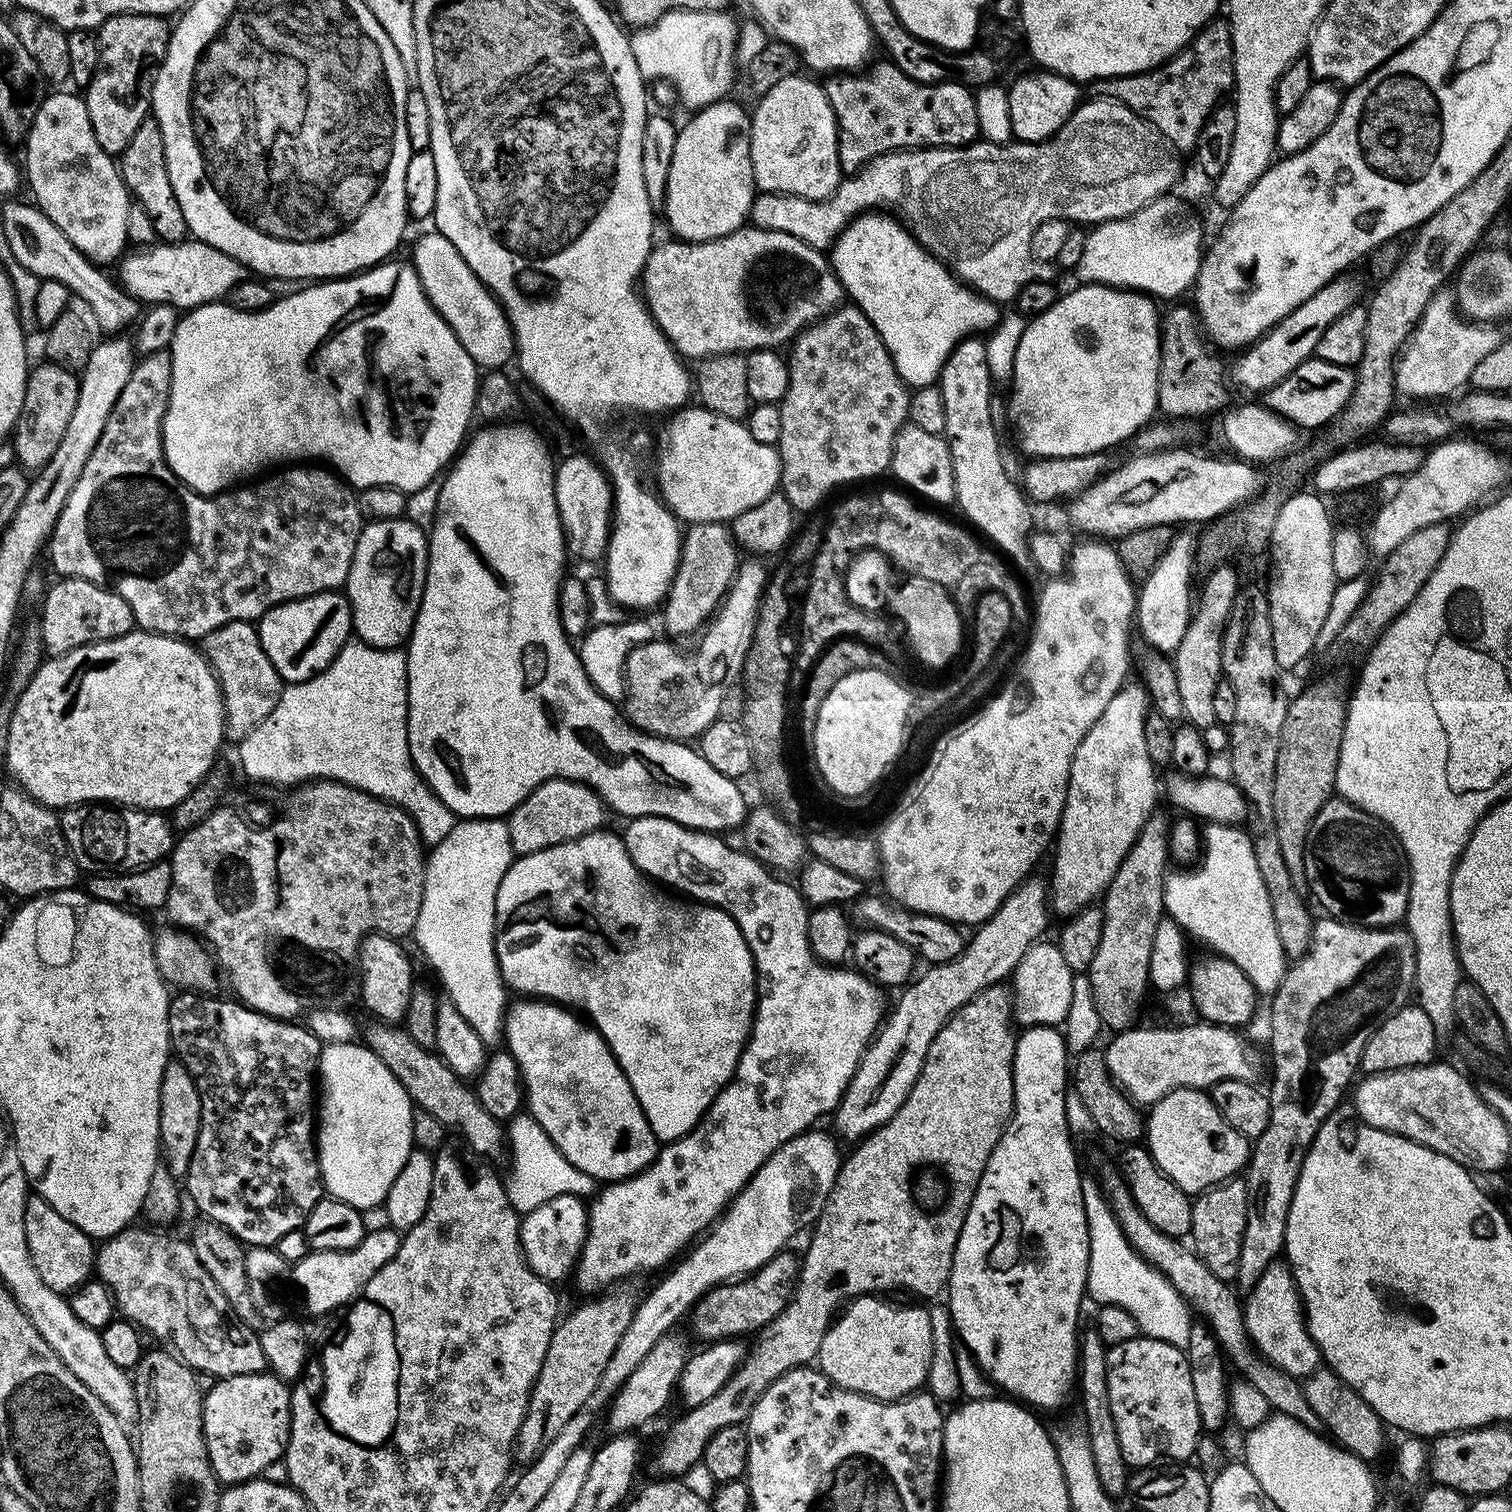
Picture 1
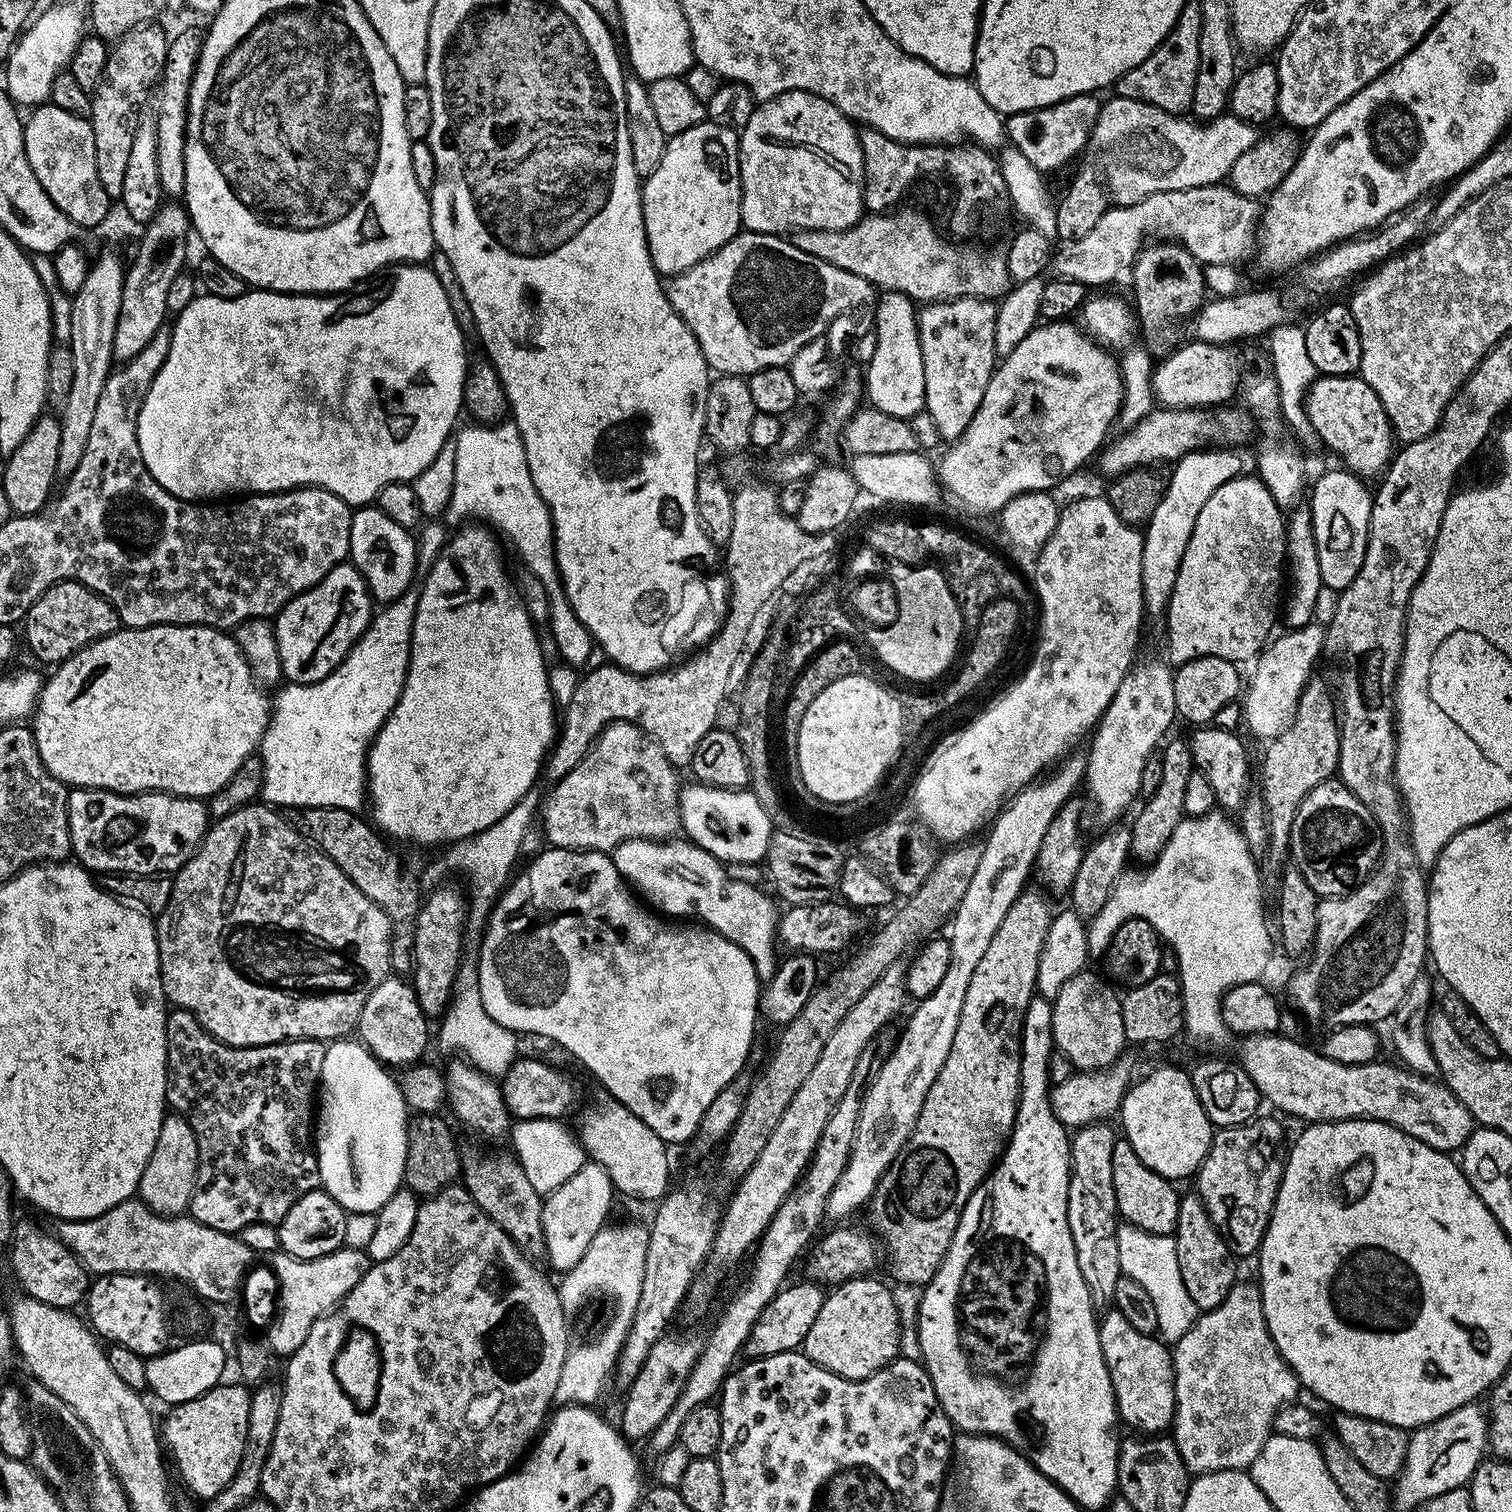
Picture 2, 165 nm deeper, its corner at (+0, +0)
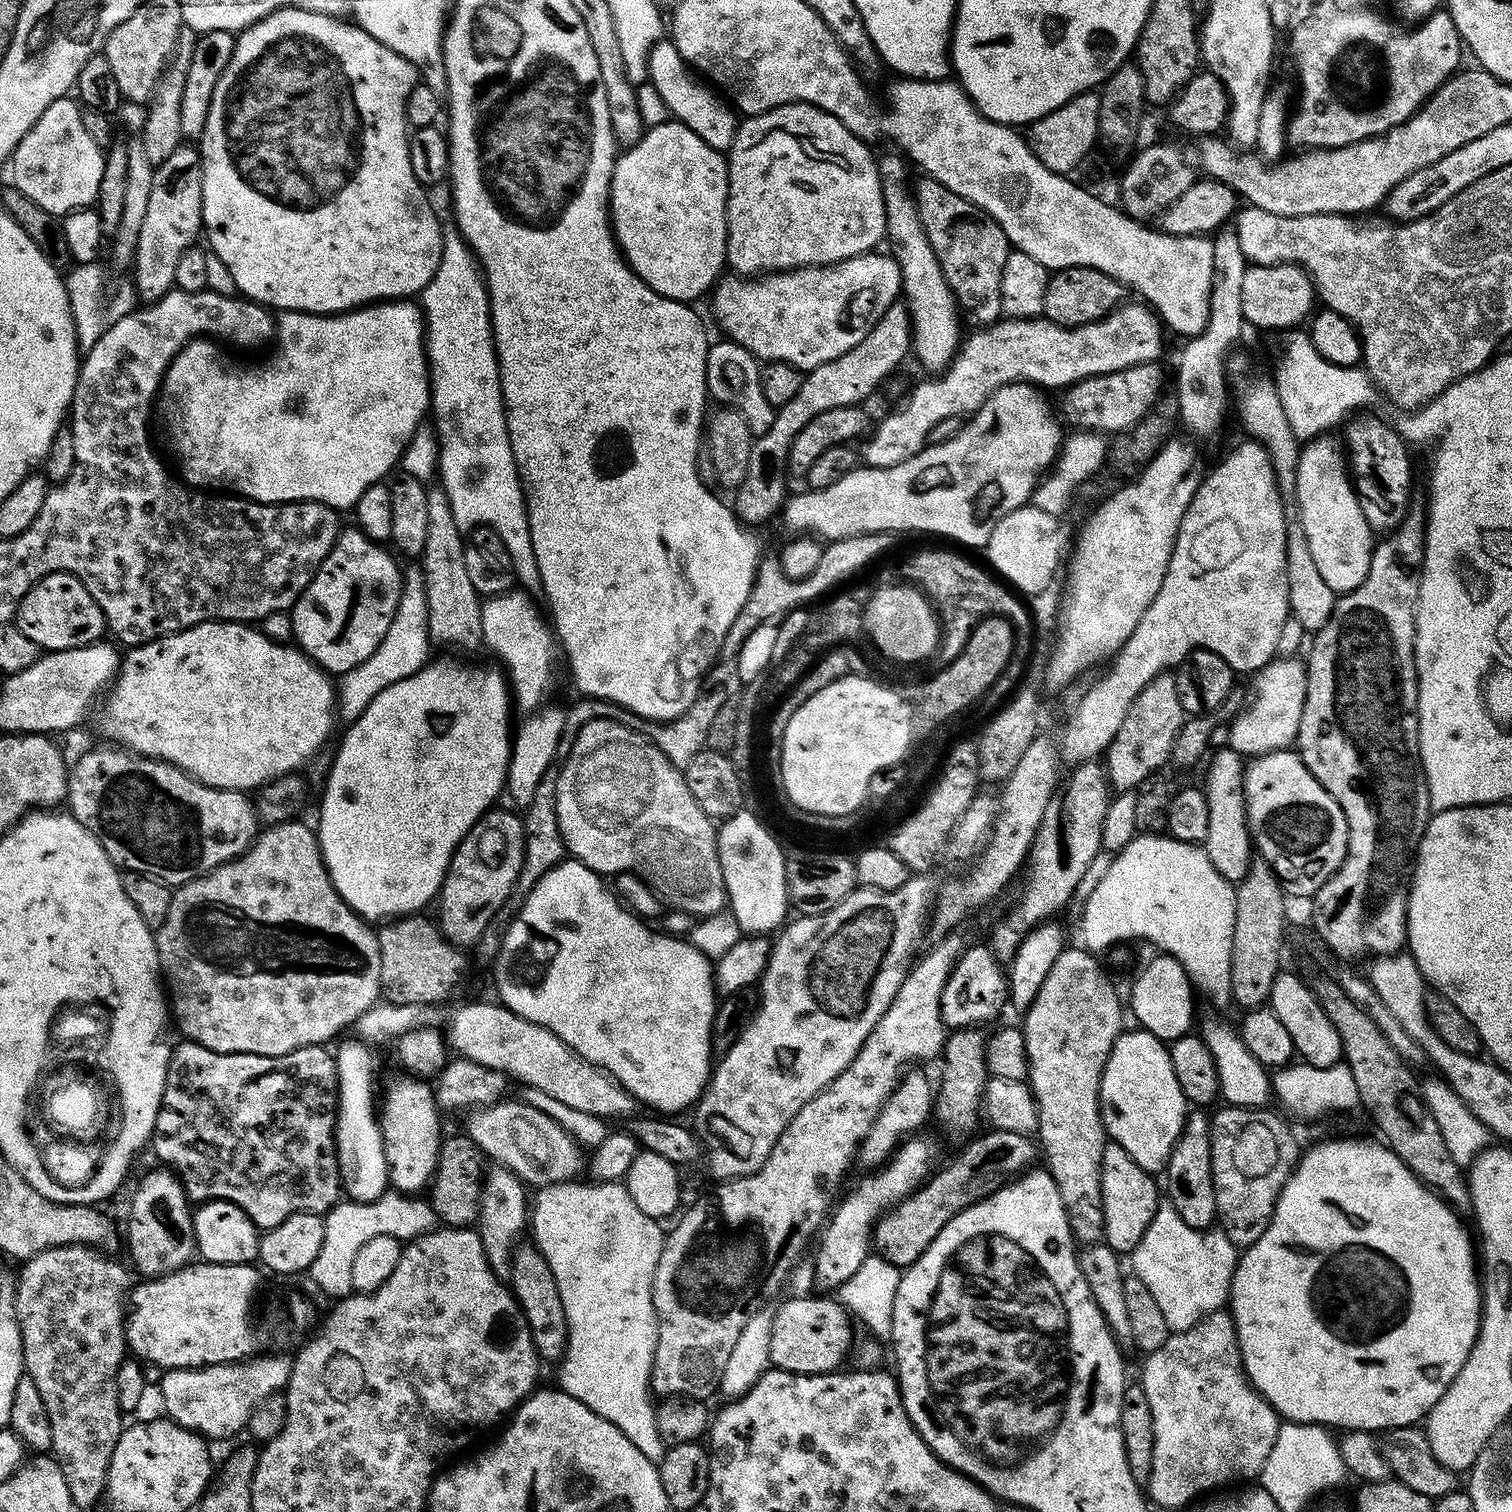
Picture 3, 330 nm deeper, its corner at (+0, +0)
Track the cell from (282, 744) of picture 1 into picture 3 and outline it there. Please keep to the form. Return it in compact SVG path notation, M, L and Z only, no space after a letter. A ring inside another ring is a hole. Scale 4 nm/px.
M412 566L409 572L407 569L403 573L400 597L398 598L398 610L390 622L390 630L386 630L386 638L382 638L382 642L378 642L378 650L374 650L374 654L370 654L370 658L366 658L366 662L354 666L354 670L345 672L339 677L339 715L343 719L345 716L345 721L348 722L358 719L366 710L366 706L370 706L370 702L374 702L374 698L378 694L382 694L382 690L386 690L386 686L390 686L394 682L402 682L402 678L410 678L415 672L419 672L425 664L429 663L430 655L428 656L428 648L430 649L430 641L428 638L428 607L426 606L424 573L420 571L419 567Z

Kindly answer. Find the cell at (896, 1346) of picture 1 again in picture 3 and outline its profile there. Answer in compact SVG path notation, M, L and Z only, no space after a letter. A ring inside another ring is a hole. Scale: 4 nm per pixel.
M800 1296L797 1300L788 1300L781 1308L775 1309L773 1333L770 1334L771 1367L781 1368L787 1372L801 1372L815 1376L817 1372L835 1372L841 1367L844 1355L849 1355L853 1347L853 1317L839 1299L827 1300L824 1296Z

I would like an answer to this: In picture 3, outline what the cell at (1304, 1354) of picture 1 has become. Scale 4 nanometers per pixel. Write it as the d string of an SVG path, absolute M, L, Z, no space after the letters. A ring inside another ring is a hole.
M1221 1310L1212 1312L1206 1318L1199 1320L1194 1326L1190 1326L1190 1330L1169 1334L1166 1342L1162 1342L1162 1346L1158 1346L1158 1350L1147 1353L1143 1360L1144 1369L1141 1370L1138 1380L1144 1387L1146 1399L1150 1404L1150 1412L1153 1414L1152 1469L1149 1470L1149 1476L1146 1481L1146 1492L1150 1497L1151 1503L1155 1507L1157 1504L1160 1508L1180 1508L1183 1504L1190 1503L1189 1505L1191 1505L1197 1498L1203 1497L1213 1490L1220 1490L1225 1486L1235 1485L1232 1484L1235 1480L1244 1480L1240 1482L1255 1481L1259 1477L1261 1470L1266 1466L1266 1458L1270 1458L1270 1450L1274 1450L1274 1442L1278 1438L1278 1430L1282 1420L1272 1409L1271 1402L1264 1399L1256 1391L1256 1388L1249 1382L1248 1375L1244 1372L1244 1364L1240 1360L1240 1347L1236 1337L1236 1324L1232 1321L1231 1311Z

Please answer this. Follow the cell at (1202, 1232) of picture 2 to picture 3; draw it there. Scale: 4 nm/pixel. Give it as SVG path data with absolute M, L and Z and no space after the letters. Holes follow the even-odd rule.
M1192 1110L1187 1113L1184 1128L1168 1159L1162 1184L1166 1189L1167 1203L1172 1204L1178 1214L1182 1214L1182 1222L1191 1228L1208 1230L1216 1220L1216 1199L1212 1177L1212 1126L1209 1113L1204 1112L1207 1111Z

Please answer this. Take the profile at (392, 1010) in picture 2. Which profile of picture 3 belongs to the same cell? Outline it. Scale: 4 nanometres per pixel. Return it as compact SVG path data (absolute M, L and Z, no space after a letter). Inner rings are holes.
M404 1078L392 1088L388 1101L382 1104L378 1119L384 1139L384 1153L388 1163L388 1178L395 1191L420 1194L432 1183L442 1143L440 1115L433 1085L424 1078Z

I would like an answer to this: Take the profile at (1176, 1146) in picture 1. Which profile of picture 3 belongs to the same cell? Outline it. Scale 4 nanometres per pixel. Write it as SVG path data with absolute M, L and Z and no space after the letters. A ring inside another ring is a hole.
M1121 1031L1108 1055L1100 1079L1100 1116L1111 1143L1122 1146L1142 1170L1160 1174L1168 1167L1168 1159L1176 1139L1184 1128L1186 1101L1174 1078L1169 1045L1154 1034Z

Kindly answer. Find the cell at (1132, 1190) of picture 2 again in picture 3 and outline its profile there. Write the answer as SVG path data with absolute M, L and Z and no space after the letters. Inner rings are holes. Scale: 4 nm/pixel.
M1108 1142L1102 1150L1100 1167L1102 1186L1102 1218L1104 1219L1103 1243L1111 1246L1118 1254L1131 1254L1142 1242L1146 1226L1154 1222L1154 1214L1162 1205L1162 1188L1153 1173L1142 1170L1122 1146ZM1157 1184L1157 1185L1156 1185Z

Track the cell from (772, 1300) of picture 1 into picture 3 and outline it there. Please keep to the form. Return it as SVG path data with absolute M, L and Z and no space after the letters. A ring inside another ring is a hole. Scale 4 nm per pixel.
M988 1130L985 1136L979 1136L972 1138L977 1140L970 1141L941 1172L933 1171L923 1186L881 1215L871 1234L871 1247L875 1255L895 1268L909 1268L918 1262L918 1258L922 1258L930 1242L942 1234L942 1226L946 1226L950 1218L985 1200L1005 1184L1011 1184L1038 1160L1038 1148L1031 1135Z

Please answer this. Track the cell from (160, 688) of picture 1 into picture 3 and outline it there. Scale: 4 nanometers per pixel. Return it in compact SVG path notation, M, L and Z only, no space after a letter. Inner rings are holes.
M211 620L198 626L190 626L181 632L172 632L168 636L160 636L145 644L129 647L123 653L120 670L114 683L107 689L104 709L100 712L100 732L105 741L119 746L138 756L148 756L151 760L165 760L180 768L183 772L209 784L211 788L230 788L233 790L255 790L267 780L284 776L288 772L296 772L323 746L338 721L338 692L334 680L324 669L319 668L299 647L279 644L260 631L259 627L248 622L231 620Z

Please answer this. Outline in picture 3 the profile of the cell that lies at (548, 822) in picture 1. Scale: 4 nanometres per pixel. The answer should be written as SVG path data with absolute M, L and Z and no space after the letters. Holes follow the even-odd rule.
M611 718L586 722L580 728L580 732L575 740L571 741L569 748L572 749L569 750L564 764L561 763L559 765L560 777L558 778L556 807L554 809L567 855L571 859L585 864L590 870L600 873L605 878L615 877L621 872L633 872L635 876L640 877L640 879L650 885L652 891L660 897L661 901L668 903L669 900L674 907L681 908L682 911L696 916L694 918L712 916L723 911L728 904L728 891L724 885L722 866L718 858L718 846L716 845L718 828L712 817L707 816L702 810L702 806L698 806L698 802L694 802L694 794L690 794L690 786L686 786L683 771L672 765L670 758L666 758L666 754L662 754L662 750L658 750L655 742L648 739L643 732L635 727L619 724L617 720Z

